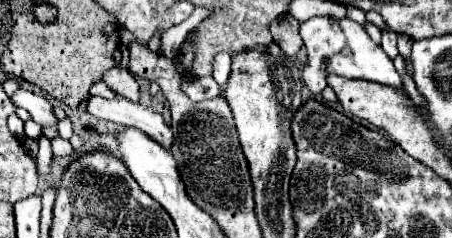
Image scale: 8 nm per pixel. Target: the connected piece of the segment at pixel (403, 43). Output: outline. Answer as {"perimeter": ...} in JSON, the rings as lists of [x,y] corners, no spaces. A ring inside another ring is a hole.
{"perimeter":[[[398,34],[398,52],[400,52],[400,56],[402,56],[402,58],[406,58],[406,60],[408,60],[408,72],[410,72],[410,76],[412,76],[412,64],[410,64],[410,46],[412,46],[412,40],[410,40],[408,36],[404,36],[404,34]]]}

